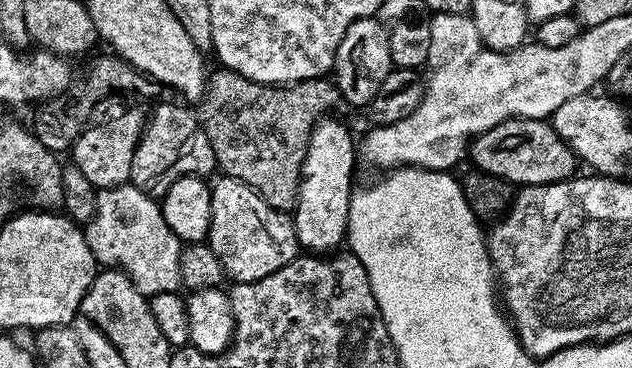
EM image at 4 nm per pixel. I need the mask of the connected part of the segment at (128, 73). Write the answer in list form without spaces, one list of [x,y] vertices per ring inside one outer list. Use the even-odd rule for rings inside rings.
[[[116,56],[101,59],[81,82],[76,81],[65,95],[48,103],[33,126],[34,133],[45,148],[56,154],[70,151],[92,123],[92,116],[101,101],[117,92],[135,92],[141,96],[151,95],[156,85],[133,69],[129,62]]]

